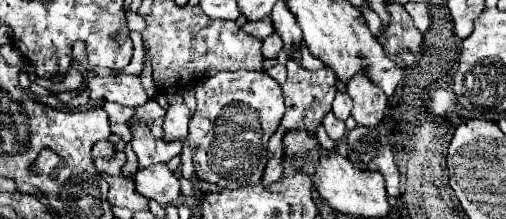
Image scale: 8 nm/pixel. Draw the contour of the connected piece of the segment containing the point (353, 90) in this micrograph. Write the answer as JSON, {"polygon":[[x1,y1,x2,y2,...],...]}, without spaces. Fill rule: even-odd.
{"polygon":[[355,75,355,79,347,83,347,93,353,99,351,115,357,125,377,127,387,107,387,97,383,91,379,91,379,87,375,87,365,75]]}

